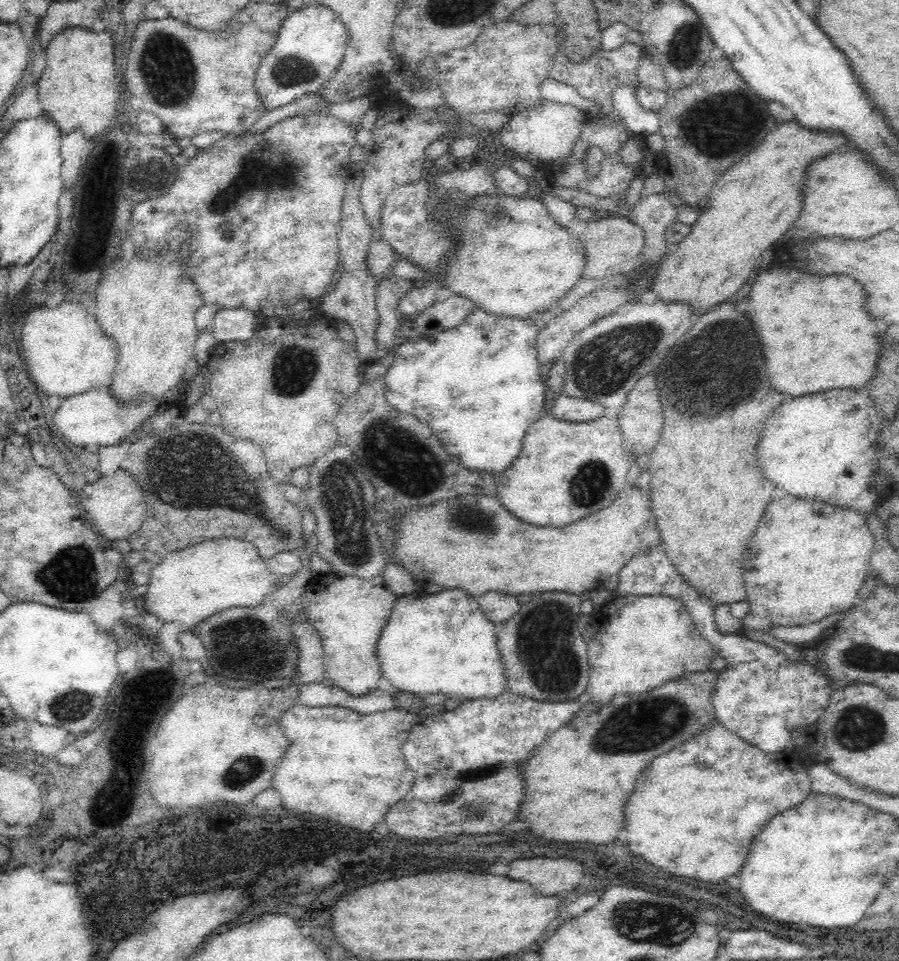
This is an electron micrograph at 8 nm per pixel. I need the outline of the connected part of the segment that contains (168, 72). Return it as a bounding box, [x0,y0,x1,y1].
[124,3,290,139]

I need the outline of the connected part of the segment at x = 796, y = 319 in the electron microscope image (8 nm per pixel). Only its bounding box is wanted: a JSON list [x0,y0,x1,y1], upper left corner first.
[748,266,880,396]

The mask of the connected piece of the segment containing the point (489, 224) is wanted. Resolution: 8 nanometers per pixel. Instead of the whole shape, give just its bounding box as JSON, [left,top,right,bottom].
[444,190,586,318]

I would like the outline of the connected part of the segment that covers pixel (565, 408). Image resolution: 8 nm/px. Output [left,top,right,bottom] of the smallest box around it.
[549,393,607,423]

